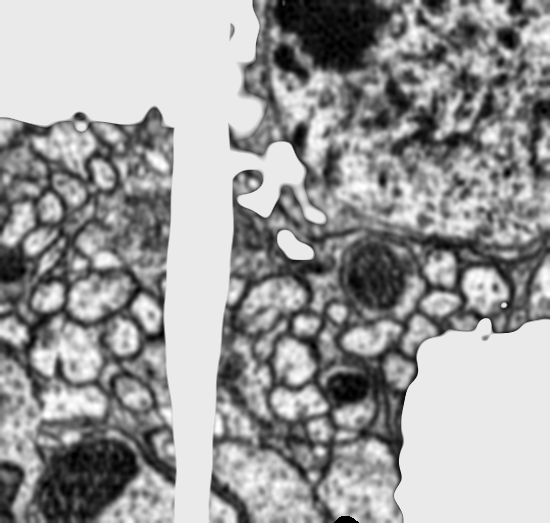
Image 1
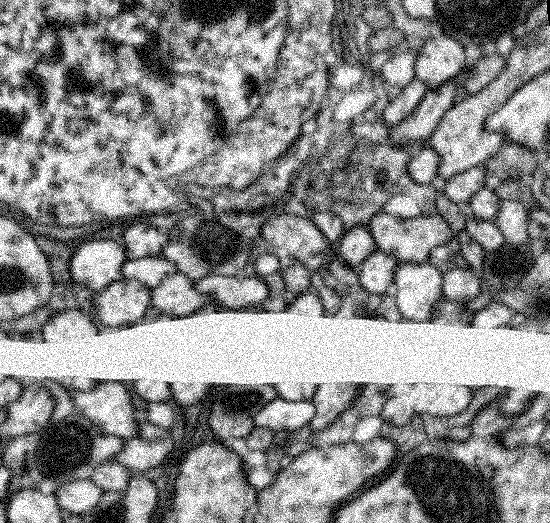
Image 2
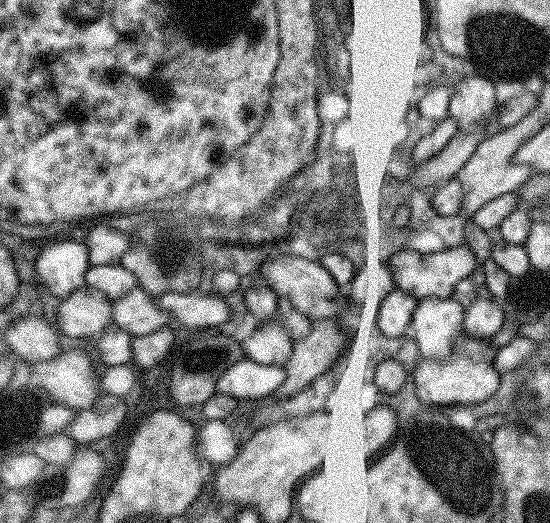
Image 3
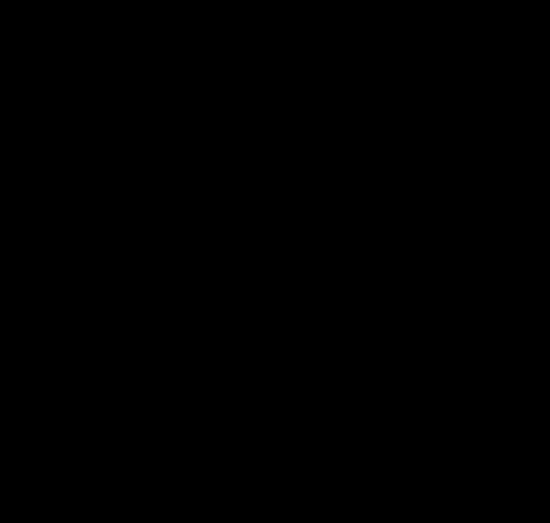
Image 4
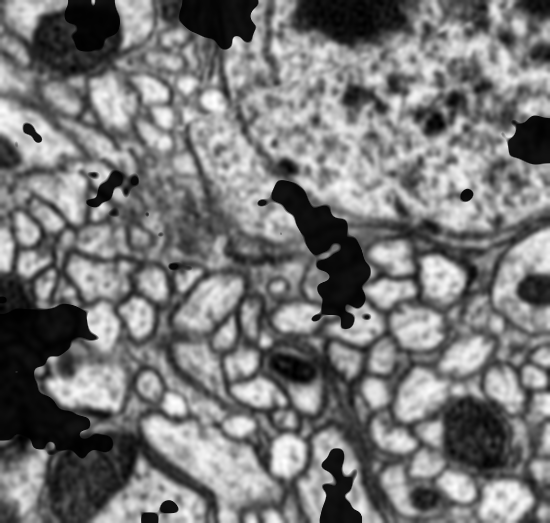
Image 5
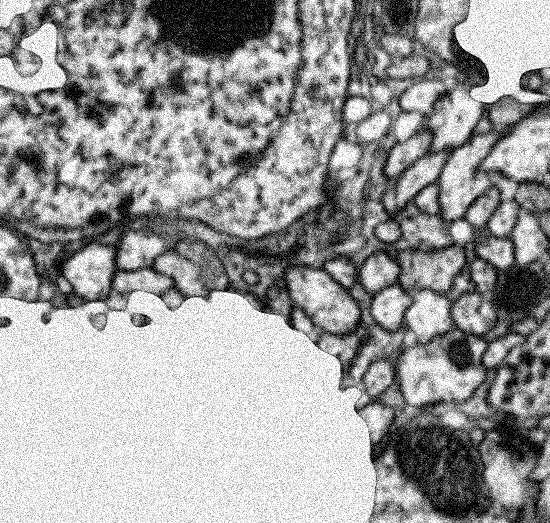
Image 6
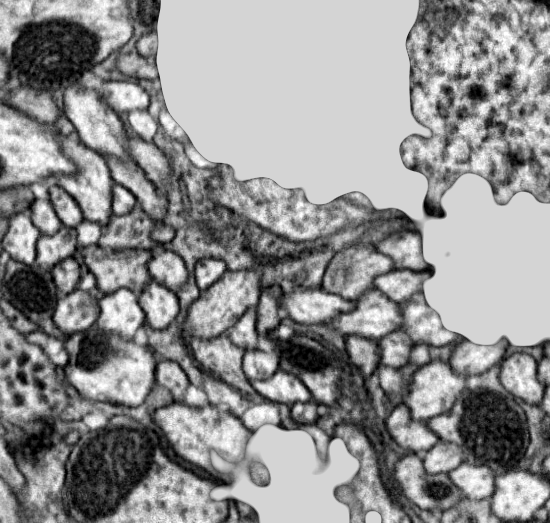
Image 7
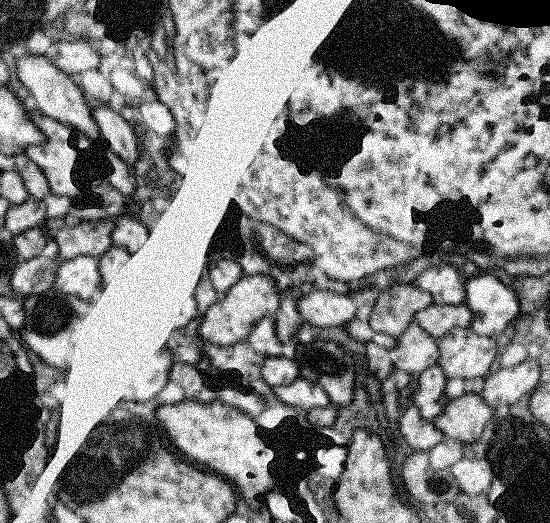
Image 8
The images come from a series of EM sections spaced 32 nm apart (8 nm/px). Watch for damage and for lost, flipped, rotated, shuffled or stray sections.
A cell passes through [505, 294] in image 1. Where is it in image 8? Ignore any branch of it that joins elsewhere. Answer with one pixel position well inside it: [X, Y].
[493, 306]

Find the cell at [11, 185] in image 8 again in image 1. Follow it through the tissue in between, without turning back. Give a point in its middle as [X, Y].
[51, 210]

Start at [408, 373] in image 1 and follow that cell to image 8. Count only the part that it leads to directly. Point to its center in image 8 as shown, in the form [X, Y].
[379, 357]

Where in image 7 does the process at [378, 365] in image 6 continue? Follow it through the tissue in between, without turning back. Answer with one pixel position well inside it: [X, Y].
[168, 374]

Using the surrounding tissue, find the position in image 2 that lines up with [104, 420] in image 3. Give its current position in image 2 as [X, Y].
[154, 451]

